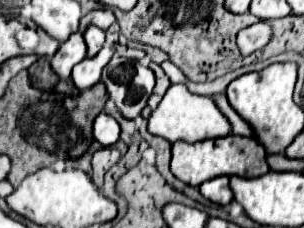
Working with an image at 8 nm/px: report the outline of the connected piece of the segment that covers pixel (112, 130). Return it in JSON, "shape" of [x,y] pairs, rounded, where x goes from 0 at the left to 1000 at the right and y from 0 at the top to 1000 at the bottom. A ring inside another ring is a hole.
{"shape":[[[332,491],[332,500],[313,518],[306,596],[313,596],[313,614],[319,614],[332,640],[372,640],[372,632],[385,632],[391,588],[398,588],[398,553],[385,544],[385,526],[378,526],[372,509]]]}

